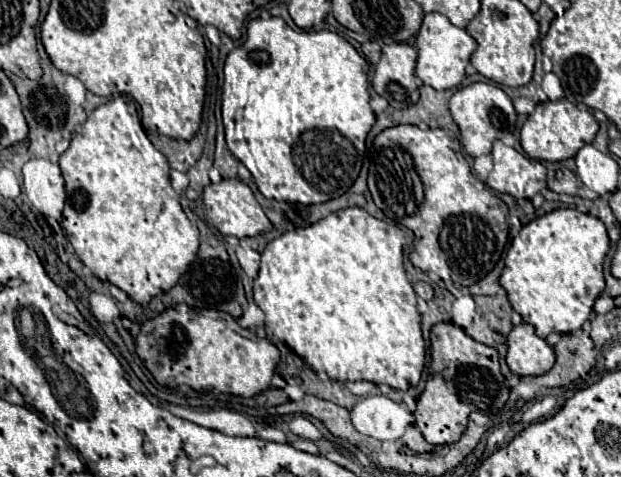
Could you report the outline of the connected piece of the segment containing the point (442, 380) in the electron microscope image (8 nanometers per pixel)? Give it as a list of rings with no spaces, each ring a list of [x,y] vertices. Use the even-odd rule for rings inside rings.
[[[437,323],[431,329],[431,375],[425,391],[417,399],[415,425],[431,445],[447,445],[461,437],[467,427],[469,413],[483,411],[495,415],[509,397],[509,387],[499,371],[499,353],[471,339],[453,323]]]

